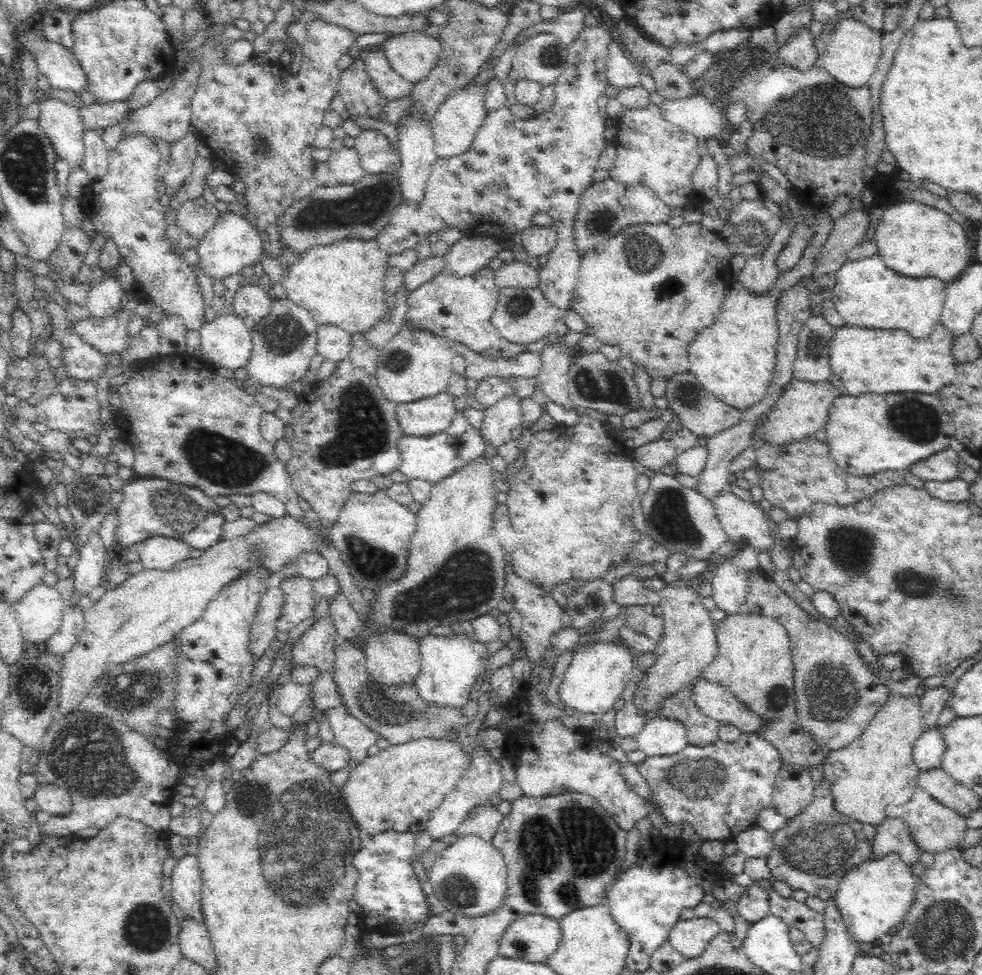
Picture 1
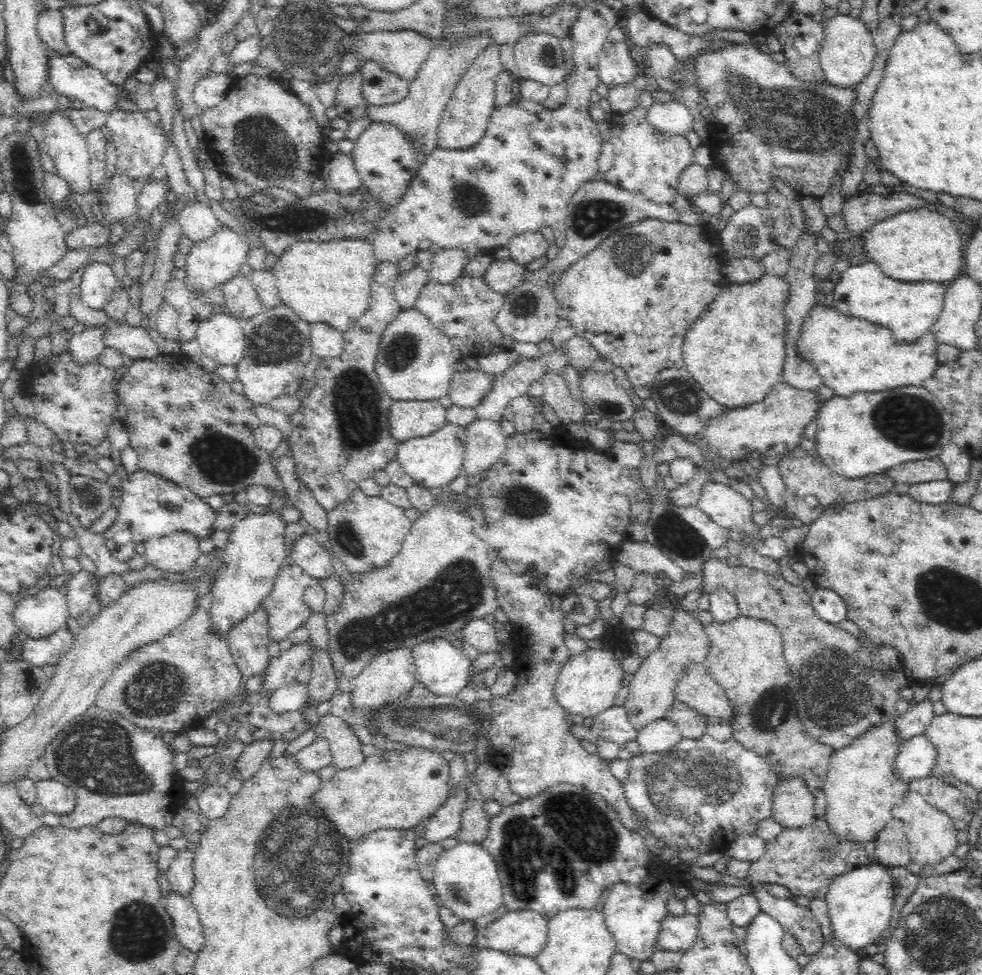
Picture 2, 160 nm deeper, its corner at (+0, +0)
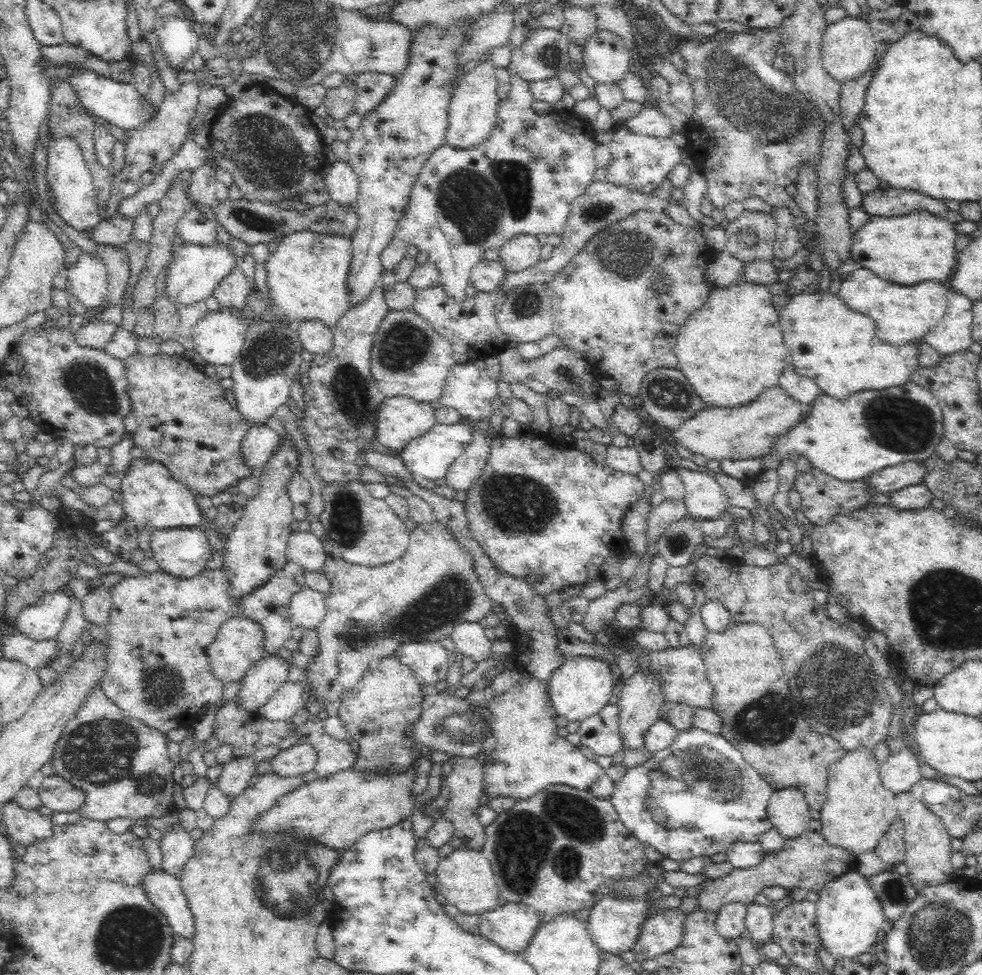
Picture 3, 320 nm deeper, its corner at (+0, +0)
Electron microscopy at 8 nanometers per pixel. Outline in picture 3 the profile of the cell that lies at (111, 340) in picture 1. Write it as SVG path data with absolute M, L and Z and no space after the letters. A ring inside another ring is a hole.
M86 237L78 240L78 246L84 250L84 253L102 255L102 262L105 264L109 280L108 295L106 302L103 303L104 307L122 306L122 298L124 298L128 277L131 274L126 251L101 244L94 246L94 243Z

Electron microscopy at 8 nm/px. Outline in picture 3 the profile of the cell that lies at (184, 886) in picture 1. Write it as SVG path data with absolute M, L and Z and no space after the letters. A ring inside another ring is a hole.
M176 825L163 832L160 849L163 855L162 869L168 874L180 877L186 863L194 857L196 842Z

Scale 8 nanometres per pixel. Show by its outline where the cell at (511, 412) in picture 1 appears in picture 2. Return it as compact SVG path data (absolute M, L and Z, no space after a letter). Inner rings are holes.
M478 419L465 429L467 452L462 474L478 476L504 454L508 438L502 433L499 420Z

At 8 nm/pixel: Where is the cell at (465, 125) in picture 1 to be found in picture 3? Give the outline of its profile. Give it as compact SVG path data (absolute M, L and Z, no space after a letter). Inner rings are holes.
M490 58L481 59L472 64L459 80L446 110L445 143L448 146L468 149L482 144L490 136L497 121L497 111L501 102L497 93L496 70L497 66L494 66Z

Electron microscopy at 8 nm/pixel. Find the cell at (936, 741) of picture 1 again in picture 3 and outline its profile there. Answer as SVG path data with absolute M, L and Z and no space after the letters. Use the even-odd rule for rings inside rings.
M903 746L897 754L890 755L880 766L880 777L885 786L899 795L911 791L920 782L920 762L918 747Z

